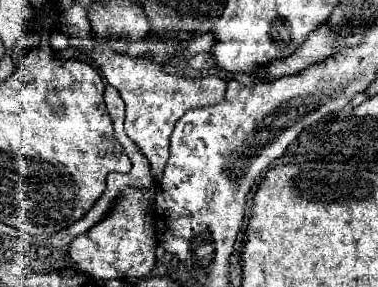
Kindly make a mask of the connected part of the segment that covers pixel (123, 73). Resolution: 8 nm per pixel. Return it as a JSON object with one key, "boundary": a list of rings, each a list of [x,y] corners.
{"boundary":[[[71,38],[69,46],[91,58],[101,68],[105,82],[109,82],[119,90],[121,98],[125,100],[125,112],[127,112],[125,132],[149,160],[155,182],[161,182],[163,178],[163,170],[169,158],[169,136],[175,128],[175,122],[191,108],[213,106],[223,102],[225,98],[225,80],[215,74],[205,74],[199,78],[183,74],[167,74],[163,66],[153,62],[151,58],[131,58],[125,54],[117,54],[107,46],[101,46],[101,42],[95,42],[95,38],[91,40]]]}

